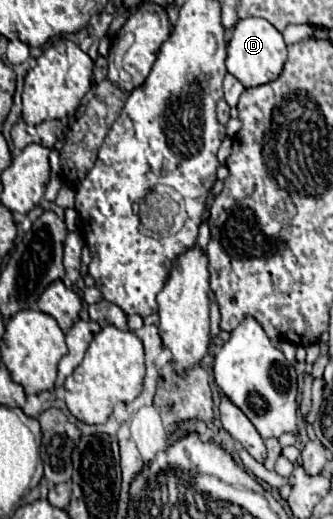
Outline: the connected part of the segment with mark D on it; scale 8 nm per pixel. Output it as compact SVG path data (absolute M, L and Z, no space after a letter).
M248 17L236 23L234 35L228 43L228 57L226 57L226 69L232 73L246 89L256 85L266 85L268 81L274 81L280 77L284 69L284 61L288 57L286 43L282 39L282 33L276 31L266 19L260 17Z

